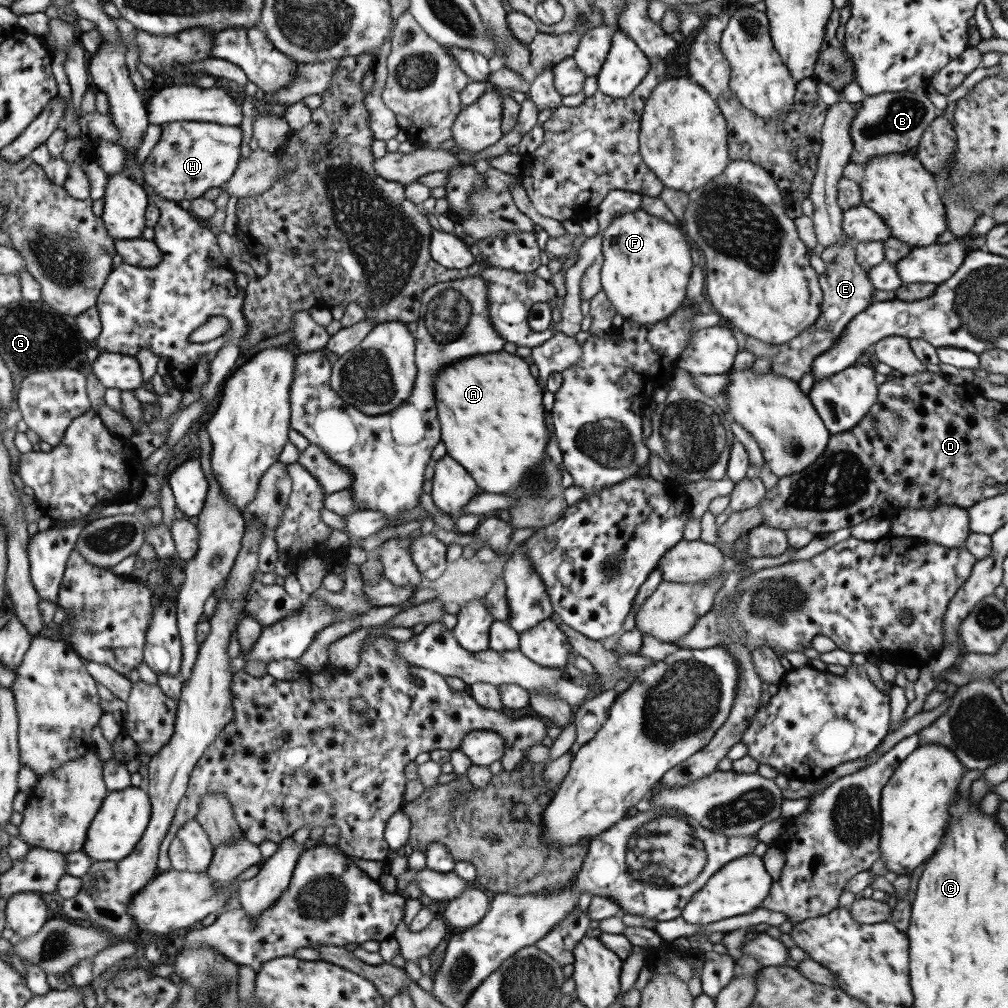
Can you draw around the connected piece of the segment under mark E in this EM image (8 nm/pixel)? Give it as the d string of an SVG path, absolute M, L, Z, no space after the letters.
M847 235L843 237L843 245L837 248L834 259L826 263L825 274L818 276L818 285L822 292L820 314L811 326L794 336L789 342L777 346L770 345L759 339L748 336L745 339L745 351L751 352L757 357L767 357L771 373L781 375L797 382L805 372L810 372L813 358L817 358L821 352L829 350L837 338L841 336L845 324L850 318L863 312L874 302L871 292L874 288L867 277L868 270L858 266L855 258L854 245L851 245Z

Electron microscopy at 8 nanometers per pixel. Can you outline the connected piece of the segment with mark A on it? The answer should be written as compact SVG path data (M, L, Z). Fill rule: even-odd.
M505 351L475 354L453 364L447 364L433 378L433 398L440 426L440 440L446 454L469 472L482 493L508 495L518 486L519 478L531 464L537 464L545 448L545 424L541 408L542 390L536 378L529 373L529 364L523 357Z

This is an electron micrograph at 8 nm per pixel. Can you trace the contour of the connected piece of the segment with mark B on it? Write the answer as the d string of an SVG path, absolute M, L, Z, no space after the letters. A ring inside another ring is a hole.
M925 85L917 87L913 92L881 92L875 96L865 96L850 125L853 148L849 160L863 165L877 155L913 150L919 137L939 115L939 110L927 99L924 89Z

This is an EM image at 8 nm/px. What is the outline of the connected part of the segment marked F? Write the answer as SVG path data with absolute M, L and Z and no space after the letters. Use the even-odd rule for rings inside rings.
M640 208L613 217L603 232L599 233L600 248L600 285L609 303L615 307L623 320L649 325L666 319L675 309L686 302L685 289L693 262L687 248L685 234L680 225L673 225L655 217Z

